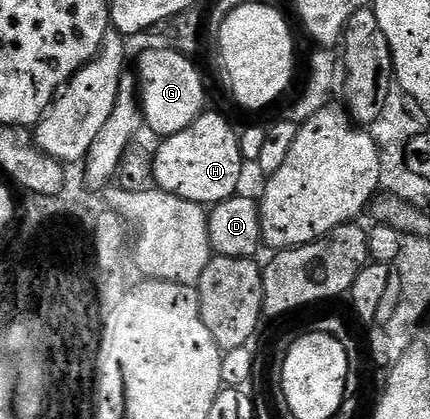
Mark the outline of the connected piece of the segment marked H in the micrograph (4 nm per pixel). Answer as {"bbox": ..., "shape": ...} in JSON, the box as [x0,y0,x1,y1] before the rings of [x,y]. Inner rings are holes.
{"bbox":[153,111,241,207],"shape":[[[206,111],[183,131],[164,138],[162,145],[155,149],[153,158],[153,176],[156,188],[167,191],[171,195],[177,195],[179,199],[199,203],[206,207],[212,207],[225,201],[228,197],[238,196],[241,185],[241,139],[238,130],[233,130],[233,125],[221,113]]]}

